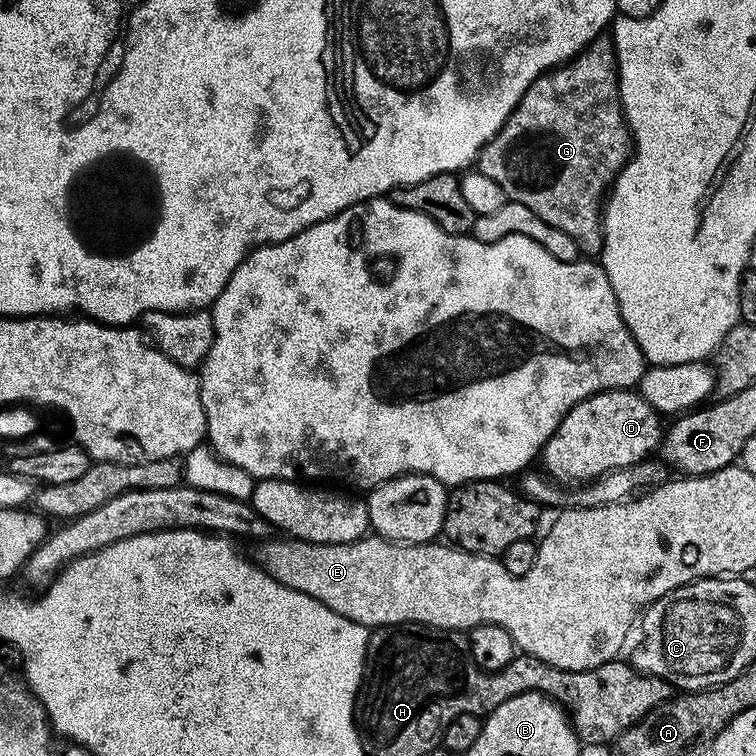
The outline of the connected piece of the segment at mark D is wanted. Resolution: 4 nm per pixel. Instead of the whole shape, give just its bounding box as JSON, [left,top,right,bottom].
[542,388,661,486]

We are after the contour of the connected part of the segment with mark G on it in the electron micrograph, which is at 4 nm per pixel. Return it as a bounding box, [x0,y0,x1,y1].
[478,34,632,257]

